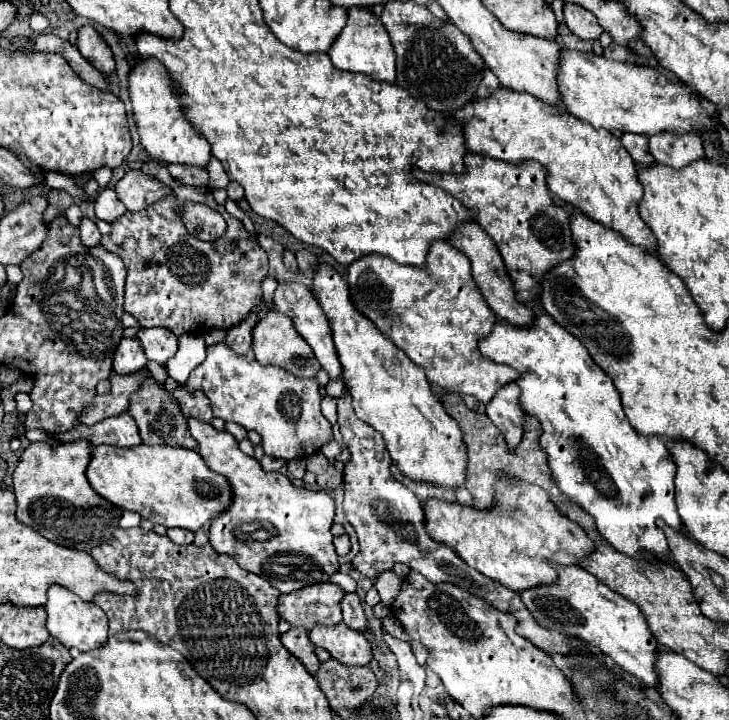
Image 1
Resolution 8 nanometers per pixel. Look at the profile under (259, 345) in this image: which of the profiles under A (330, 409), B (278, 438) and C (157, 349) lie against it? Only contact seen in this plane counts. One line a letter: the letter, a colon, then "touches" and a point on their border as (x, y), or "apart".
A: apart
B: touches (279, 366)
C: apart

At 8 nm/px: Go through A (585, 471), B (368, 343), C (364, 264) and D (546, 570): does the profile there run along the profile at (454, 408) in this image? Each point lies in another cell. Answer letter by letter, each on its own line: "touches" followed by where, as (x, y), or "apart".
A: touches (540, 445)
B: touches (462, 437)
C: touches (454, 392)
D: touches (509, 481)

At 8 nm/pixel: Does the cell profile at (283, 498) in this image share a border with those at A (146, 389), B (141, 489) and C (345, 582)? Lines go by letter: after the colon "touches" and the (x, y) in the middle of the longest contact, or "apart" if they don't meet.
A: touches (192, 435)
B: touches (222, 475)
C: touches (331, 574)

